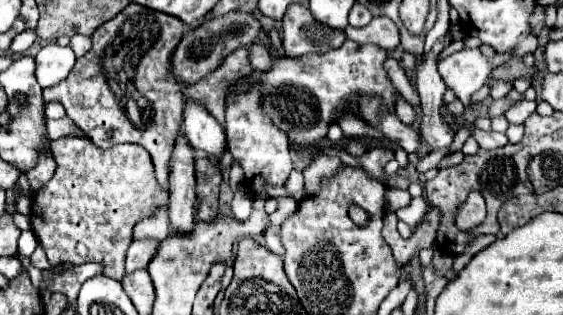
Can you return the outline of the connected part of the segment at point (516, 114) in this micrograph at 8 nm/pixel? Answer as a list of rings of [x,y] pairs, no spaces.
[[[519,102],[517,106],[513,106],[513,108],[505,114],[505,118],[507,118],[511,124],[523,124],[525,118],[527,118],[531,112],[535,112],[535,108],[537,108],[535,102]]]

